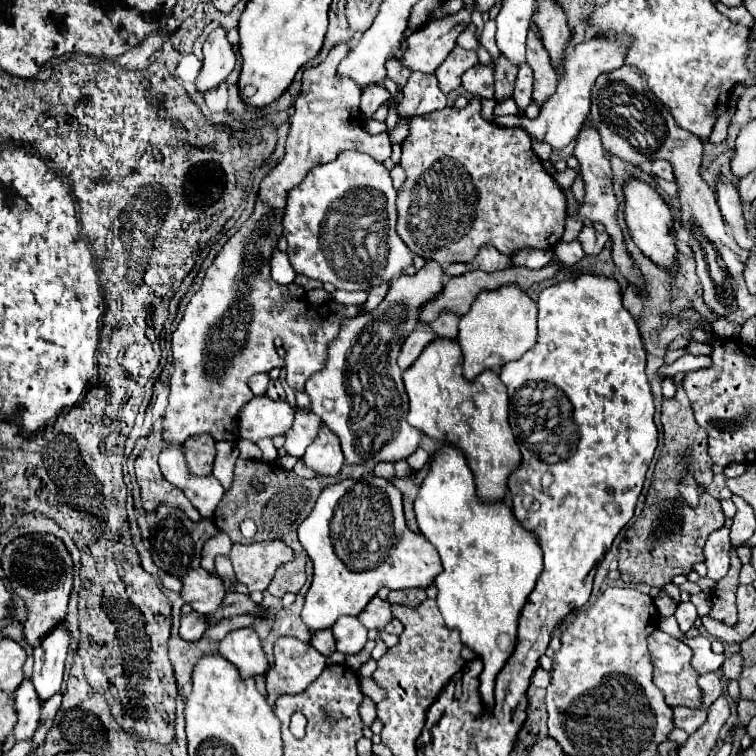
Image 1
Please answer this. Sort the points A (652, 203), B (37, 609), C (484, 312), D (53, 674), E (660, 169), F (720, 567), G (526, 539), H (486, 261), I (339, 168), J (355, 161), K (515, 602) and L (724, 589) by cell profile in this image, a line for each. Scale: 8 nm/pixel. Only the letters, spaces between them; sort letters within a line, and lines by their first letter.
A
B
C
D
E
F
G K
H
I J
L

